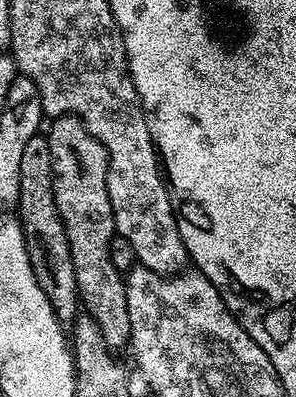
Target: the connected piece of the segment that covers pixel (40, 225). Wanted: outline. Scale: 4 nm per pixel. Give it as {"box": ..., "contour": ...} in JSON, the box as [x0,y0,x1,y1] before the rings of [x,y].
{"box":[16,133,80,325],"contour":[[[40,133],[32,137],[32,141],[28,141],[28,146],[24,148],[20,164],[20,197],[16,204],[16,215],[22,224],[28,261],[32,265],[32,273],[36,273],[36,281],[40,281],[40,289],[44,289],[59,321],[63,325],[73,324],[80,314],[78,282],[76,269],[72,269],[72,249],[68,249],[64,221],[60,217],[60,209],[56,209],[52,149],[48,149],[45,134]]]}

